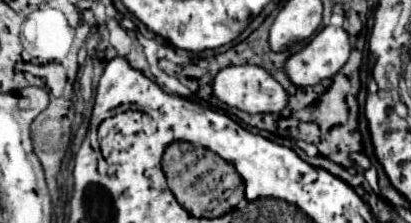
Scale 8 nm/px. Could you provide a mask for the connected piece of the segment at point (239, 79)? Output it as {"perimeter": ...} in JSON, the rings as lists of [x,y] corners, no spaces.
{"perimeter":[[[228,65],[220,69],[212,79],[212,93],[222,103],[246,113],[278,113],[288,105],[288,93],[258,65]]]}

